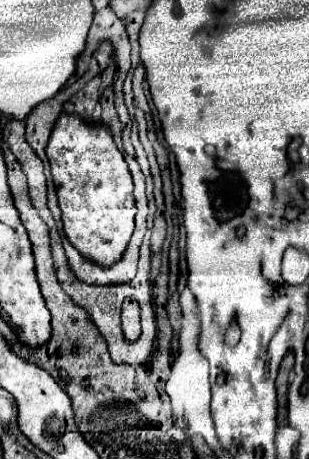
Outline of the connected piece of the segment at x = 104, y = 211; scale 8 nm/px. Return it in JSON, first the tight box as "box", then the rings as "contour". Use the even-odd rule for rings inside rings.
{"box":[47,113,135,267],"contour":[[[63,113],[51,131],[47,159],[57,187],[67,239],[83,257],[101,267],[117,263],[133,233],[135,199],[129,167],[117,149],[109,127]]]}

